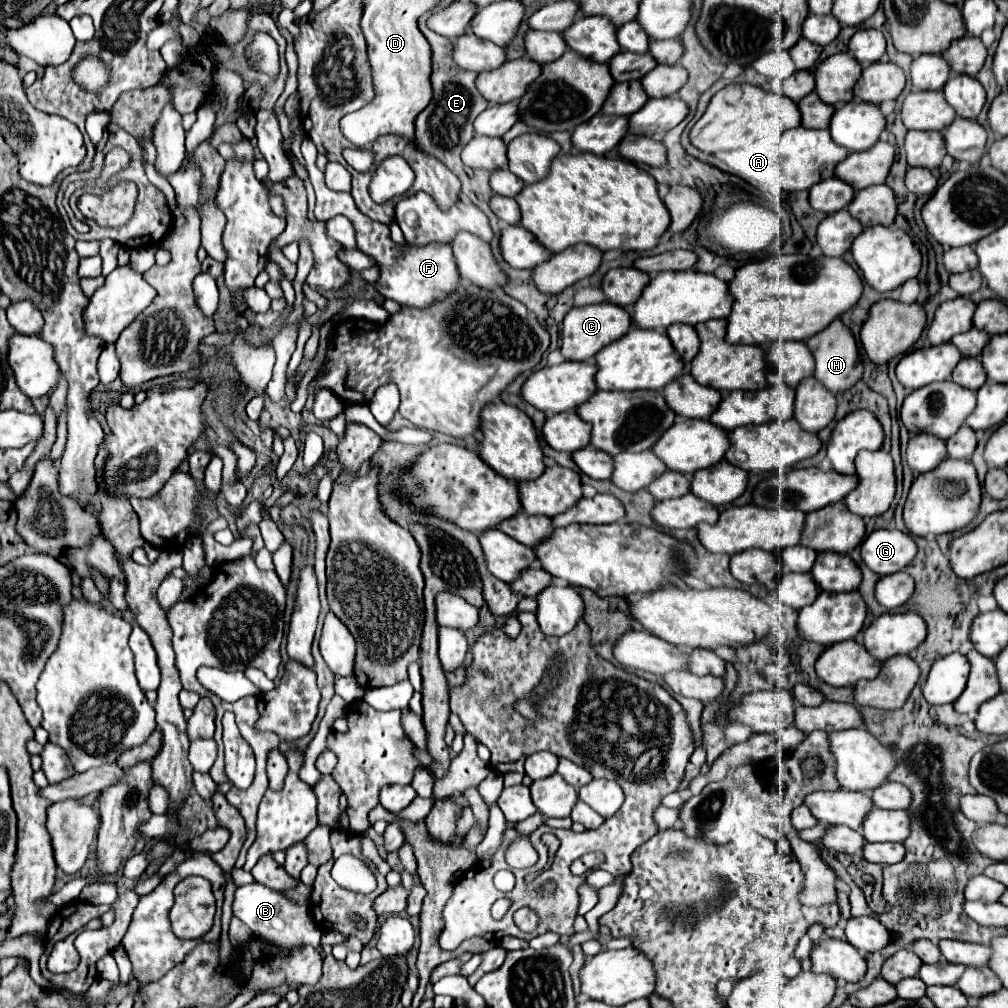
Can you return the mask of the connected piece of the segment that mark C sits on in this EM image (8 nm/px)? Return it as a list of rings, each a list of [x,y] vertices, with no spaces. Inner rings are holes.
[[[612,302],[572,308],[562,322],[562,354],[566,360],[592,360],[604,346],[622,338],[632,326],[630,314]]]

